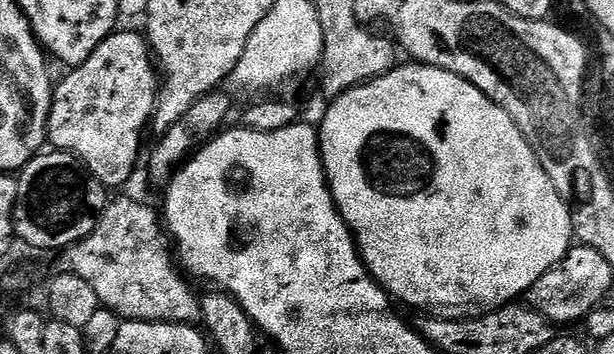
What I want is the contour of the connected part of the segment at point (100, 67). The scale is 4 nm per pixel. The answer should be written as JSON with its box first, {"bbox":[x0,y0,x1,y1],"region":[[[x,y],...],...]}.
{"bbox":[47,31,160,191],"region":[[[116,31],[103,40],[97,47],[97,51],[93,51],[93,55],[89,55],[89,59],[85,63],[74,66],[70,70],[71,73],[63,82],[56,84],[53,89],[51,99],[51,110],[47,119],[47,140],[56,150],[64,153],[72,153],[74,157],[79,158],[83,165],[93,176],[96,177],[102,185],[106,185],[108,190],[115,191],[118,185],[123,185],[135,173],[135,164],[139,161],[139,148],[143,145],[143,132],[148,132],[151,124],[151,117],[155,114],[155,96],[159,93],[160,74],[157,72],[156,66],[153,64],[153,54],[151,47],[147,43],[146,36],[142,32],[139,33],[122,33]]]}

